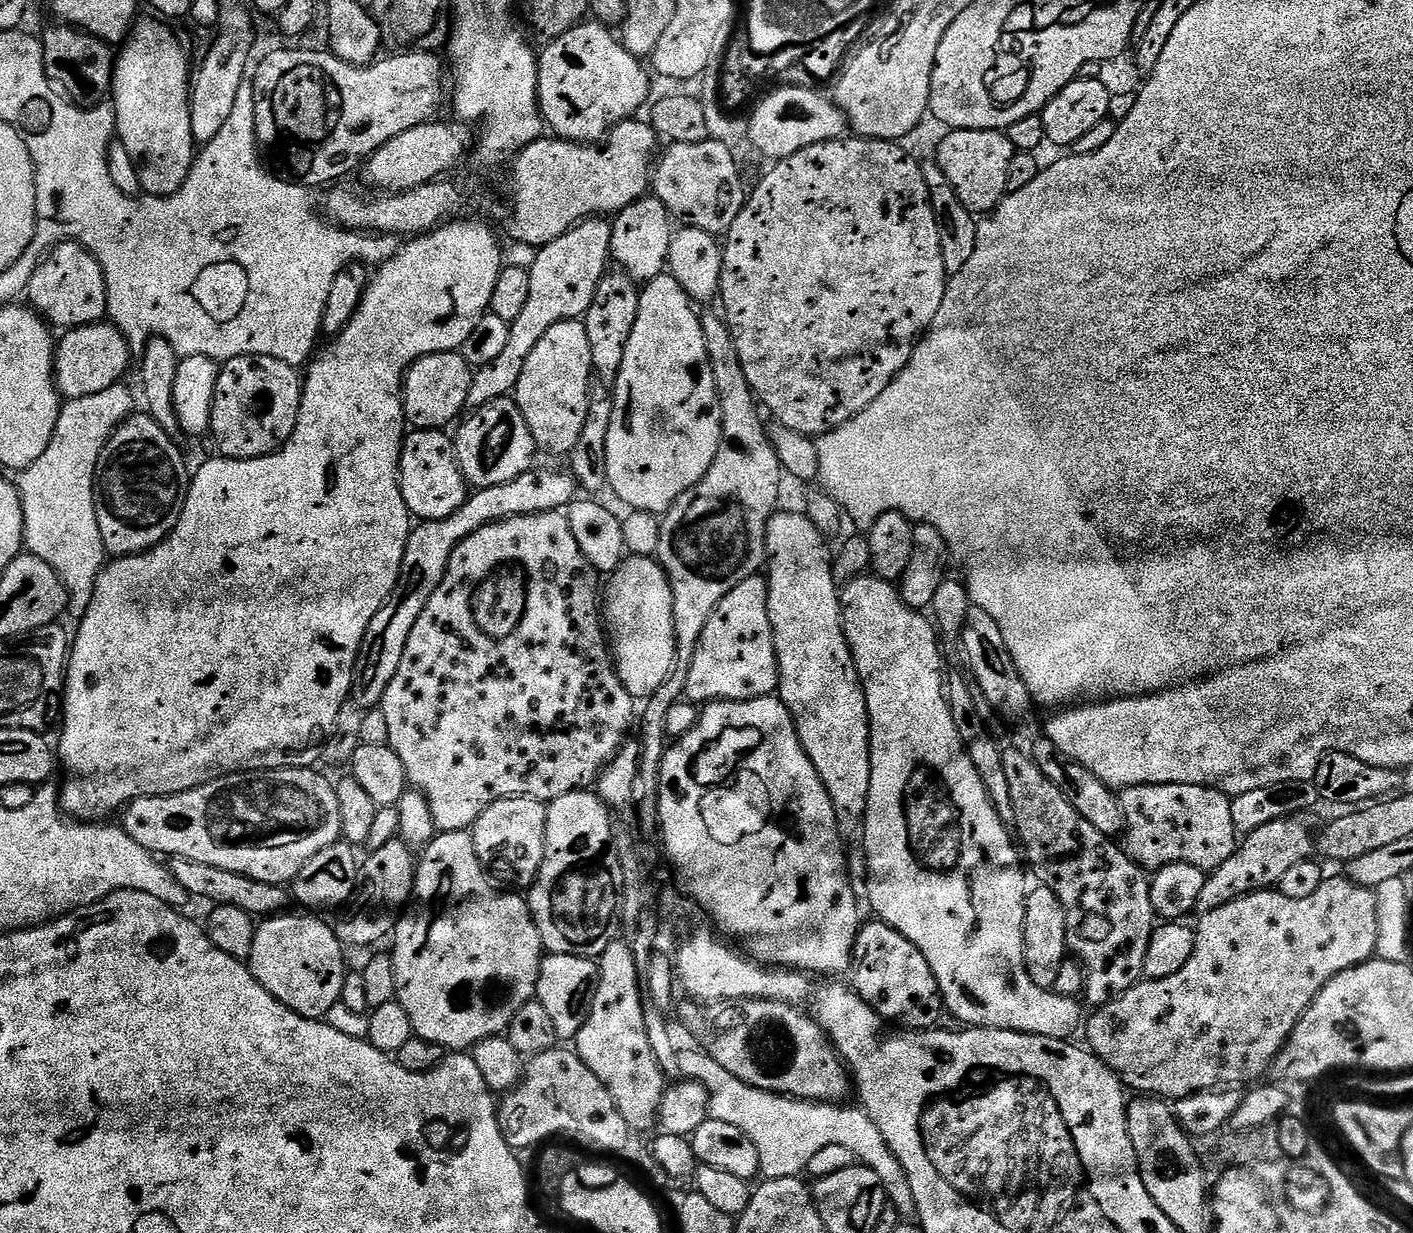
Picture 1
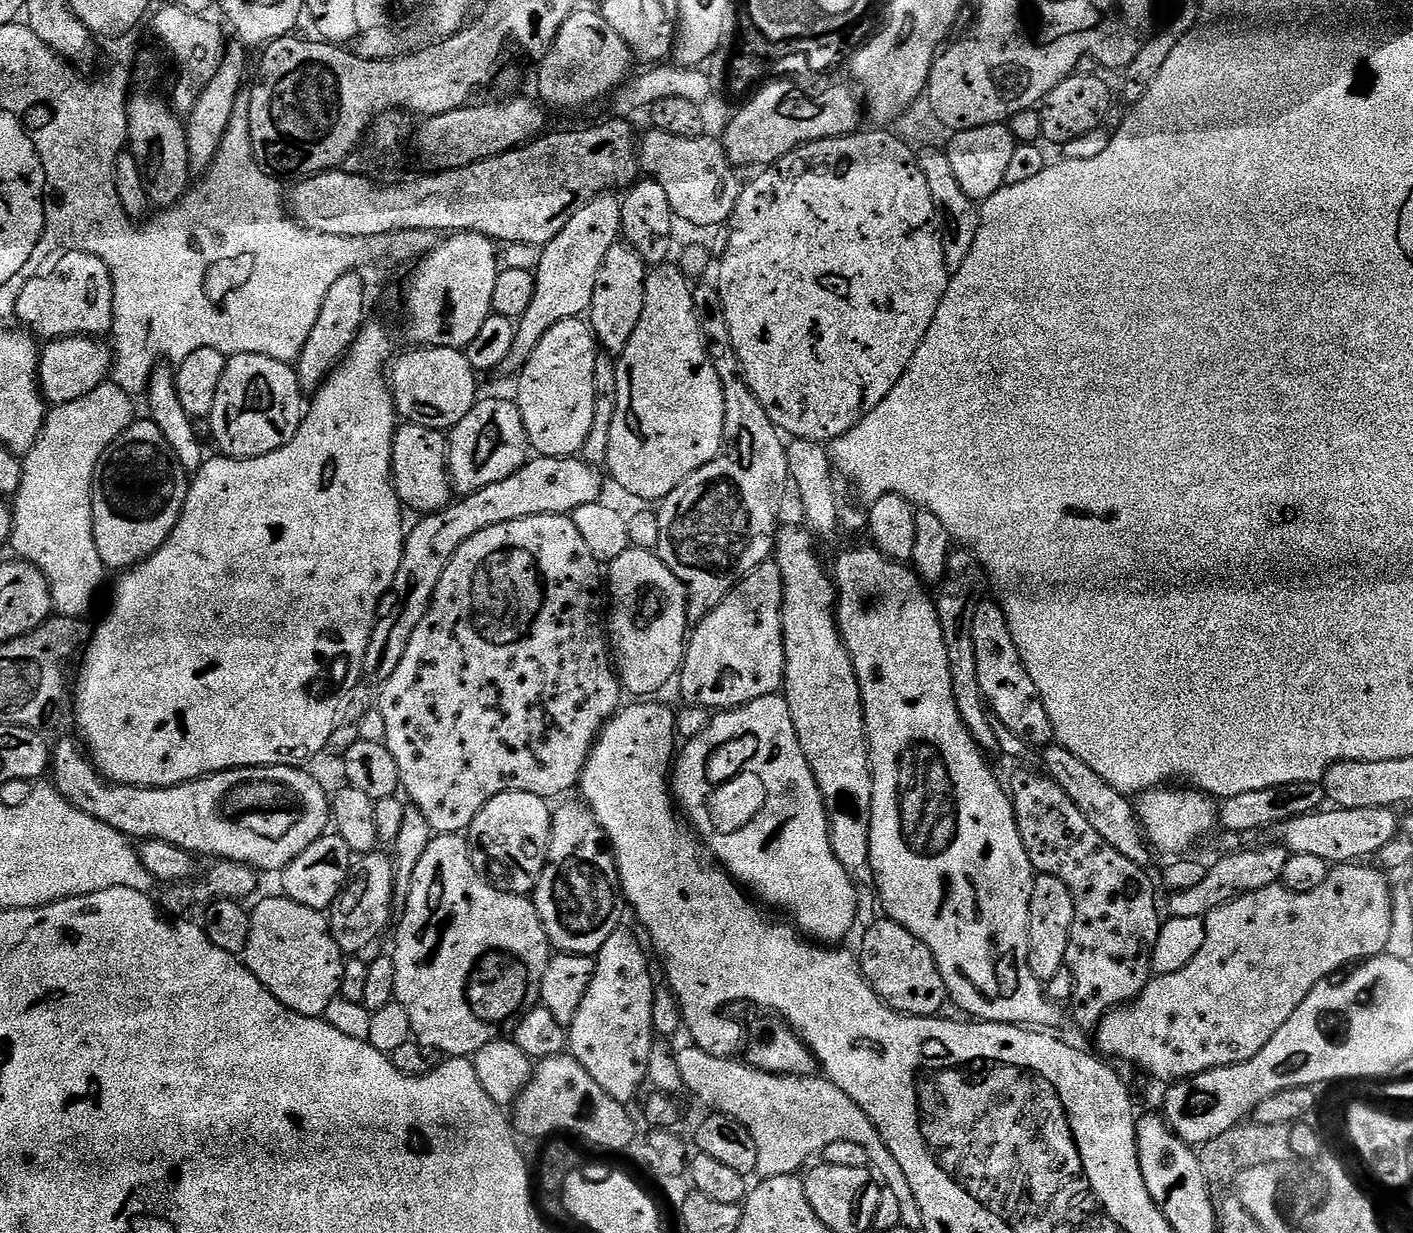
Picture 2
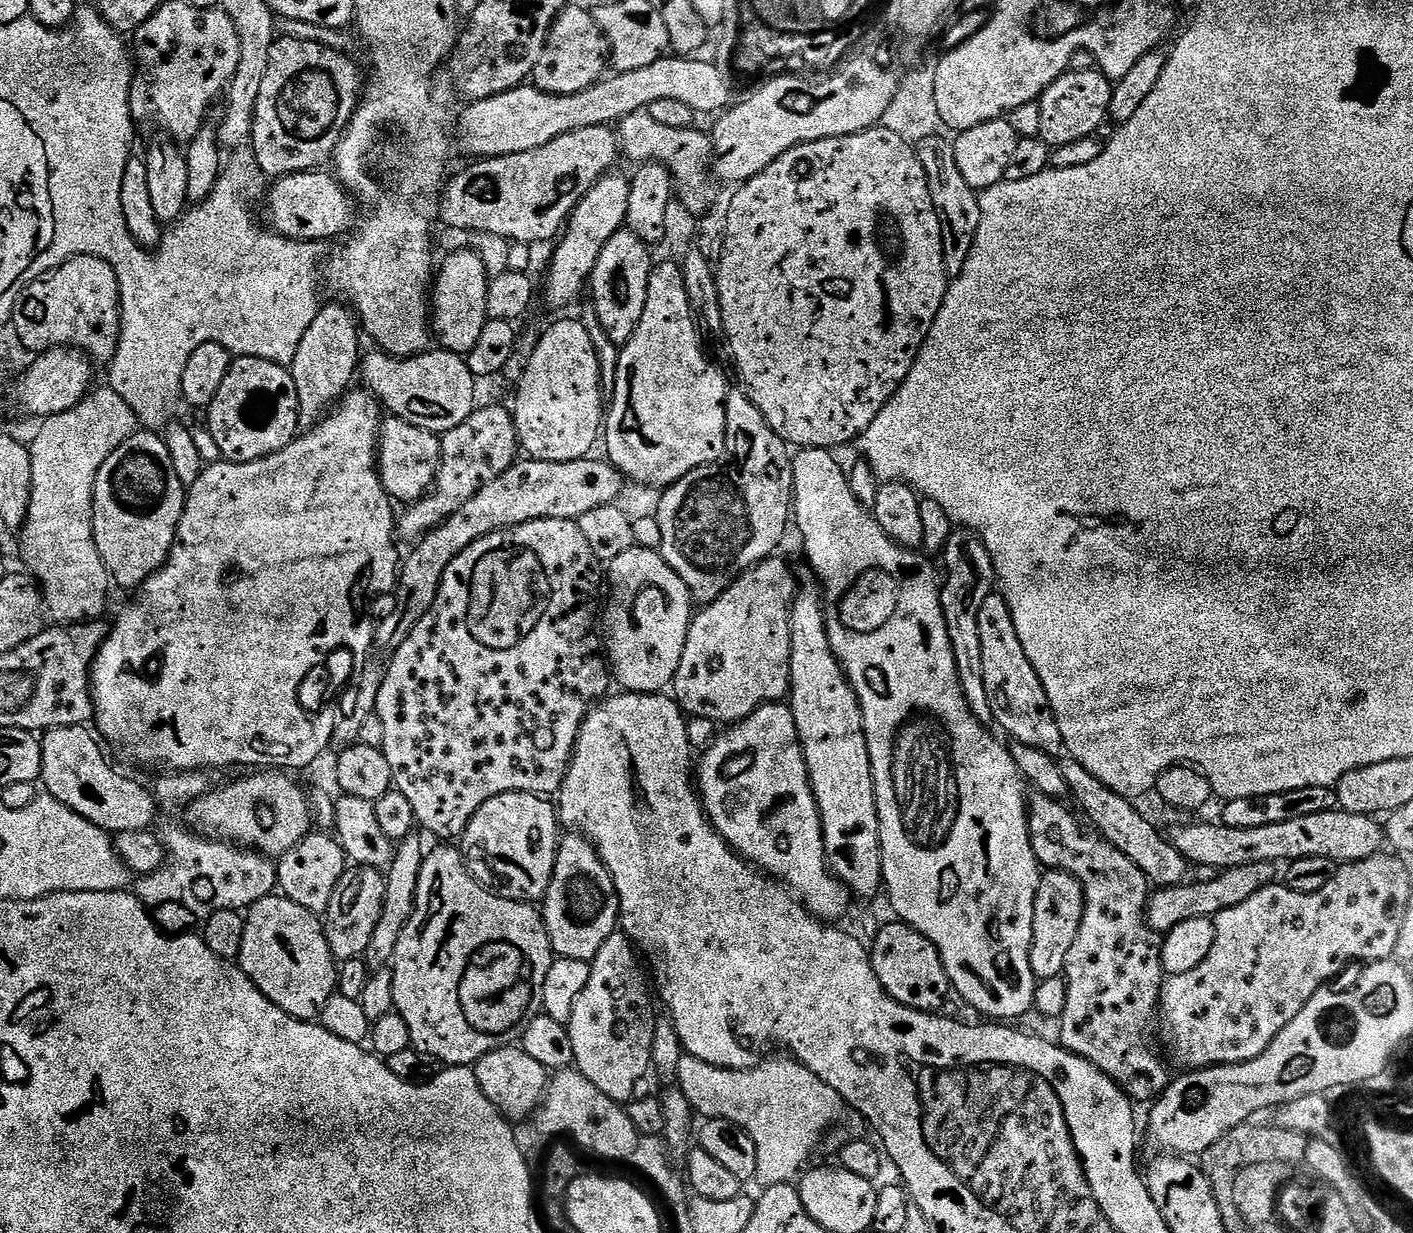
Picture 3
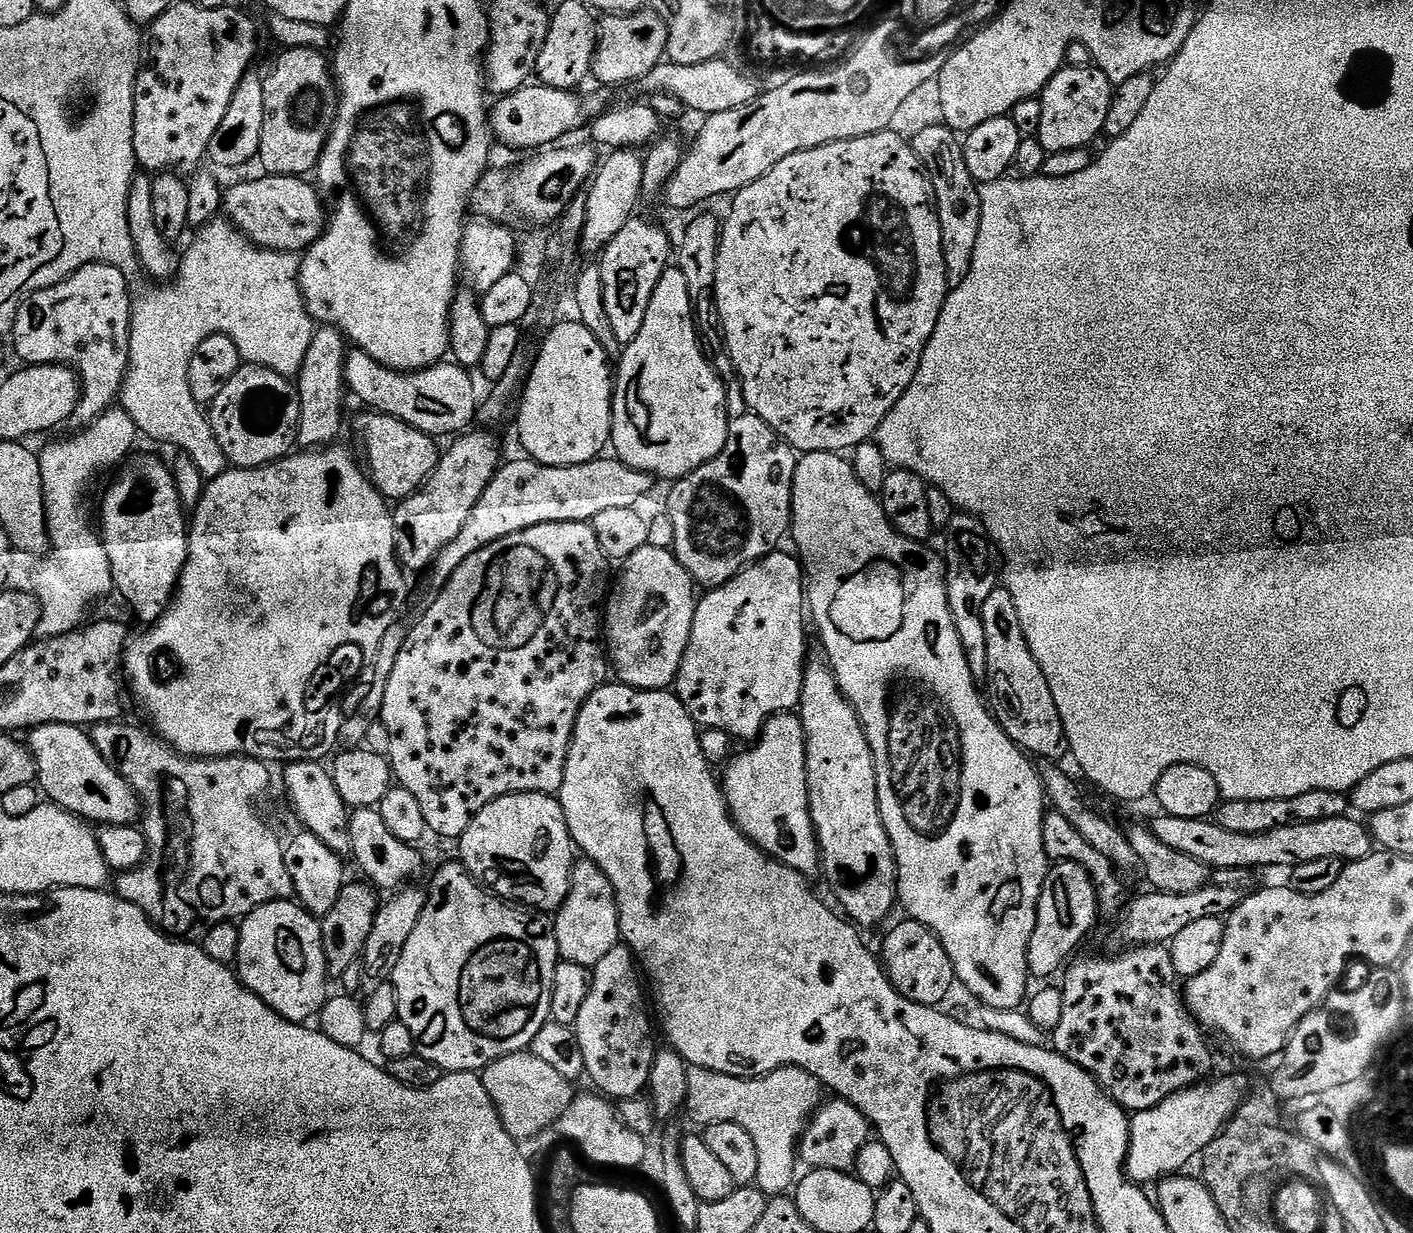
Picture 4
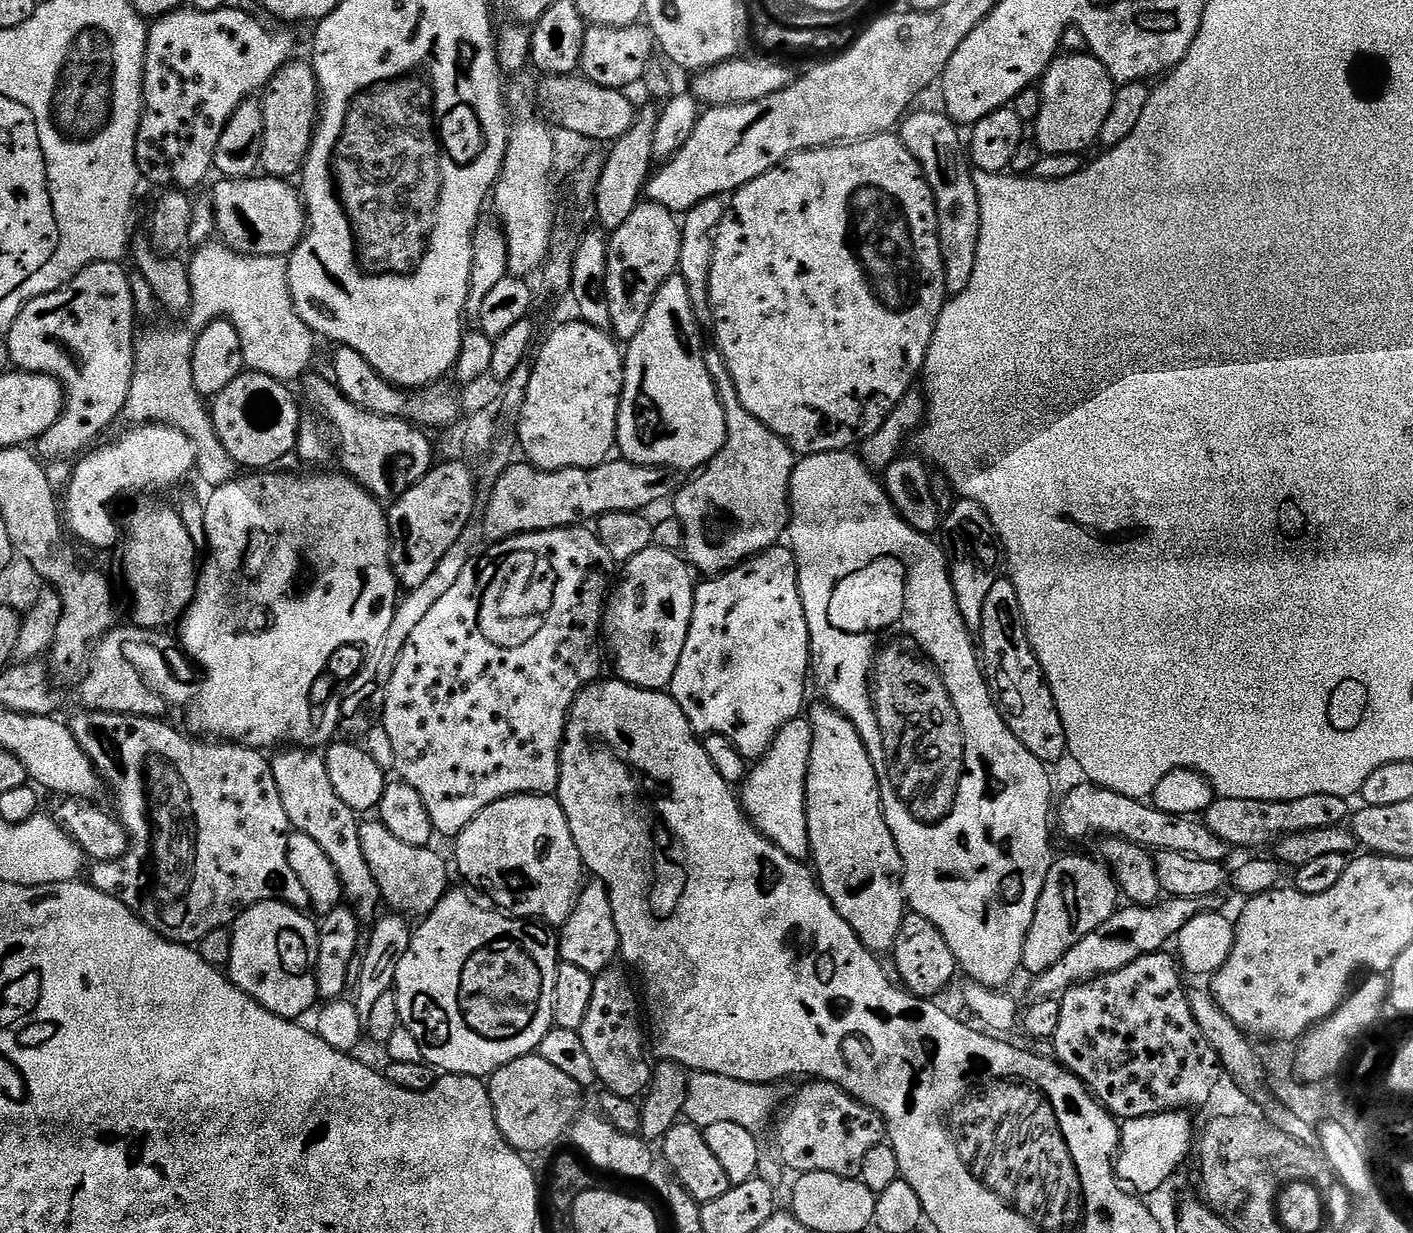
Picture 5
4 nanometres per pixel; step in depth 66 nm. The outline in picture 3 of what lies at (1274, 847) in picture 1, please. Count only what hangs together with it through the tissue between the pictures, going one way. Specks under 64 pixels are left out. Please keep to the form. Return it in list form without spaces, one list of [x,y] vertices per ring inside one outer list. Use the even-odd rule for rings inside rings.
[[[1251,864],[1223,869],[1212,881],[1185,882],[1169,888],[1156,888],[1148,897],[1148,925],[1155,932],[1163,934],[1190,918],[1215,918],[1222,910],[1230,910],[1230,906],[1238,906],[1238,902],[1246,902],[1246,898],[1258,894],[1258,890],[1267,888],[1274,880],[1272,872],[1273,865]]]

